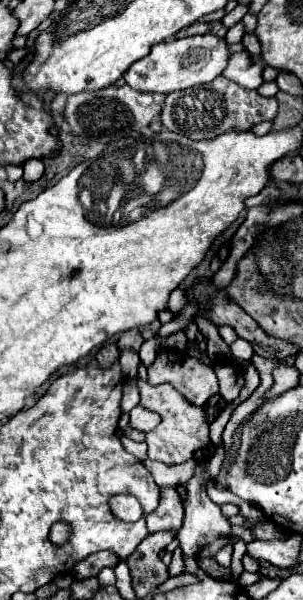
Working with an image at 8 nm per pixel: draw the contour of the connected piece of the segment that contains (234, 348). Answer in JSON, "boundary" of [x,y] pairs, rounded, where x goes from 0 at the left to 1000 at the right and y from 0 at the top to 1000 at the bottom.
{"boundary":[[[779,565],[759,575],[759,588],[766,588],[766,598],[779,598],[779,602],[825,602],[832,598],[832,575],[805,565]]]}

